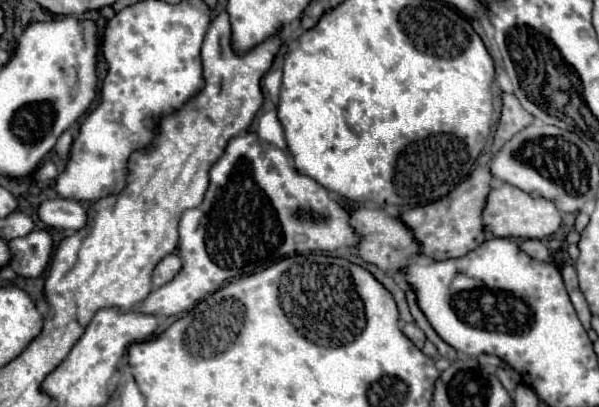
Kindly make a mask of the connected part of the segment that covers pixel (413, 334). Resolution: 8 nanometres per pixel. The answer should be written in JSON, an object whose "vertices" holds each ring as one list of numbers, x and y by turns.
{"vertices":[[405,323,405,327,403,327,403,333,421,349,423,347,423,343,425,343,425,335,423,335,423,331,415,325,415,323]]}

